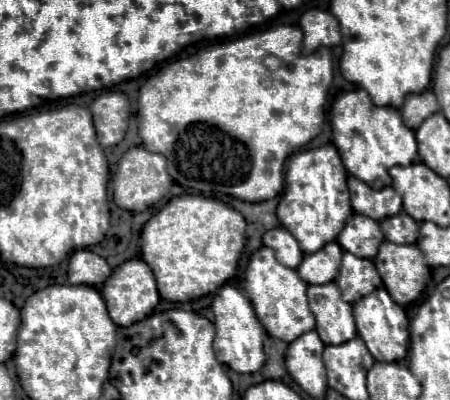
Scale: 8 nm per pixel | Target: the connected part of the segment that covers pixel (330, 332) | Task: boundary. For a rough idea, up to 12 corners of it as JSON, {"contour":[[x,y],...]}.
{"contour":[[334,281],[308,285],[326,345],[356,337],[352,305]]}

